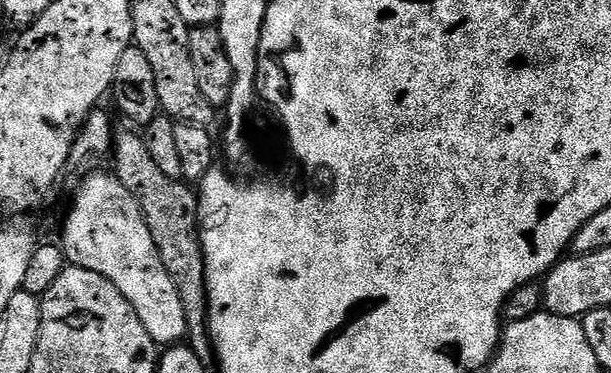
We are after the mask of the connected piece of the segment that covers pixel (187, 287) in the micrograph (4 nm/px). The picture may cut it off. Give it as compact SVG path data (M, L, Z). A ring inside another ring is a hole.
M116 129L111 139L110 157L115 158L113 173L121 184L125 184L129 196L137 200L145 216L145 224L149 224L149 232L153 232L153 244L157 244L157 252L161 252L161 264L165 264L165 272L169 272L173 279L177 296L181 296L191 349L200 356L210 355L213 339L207 323L207 276L199 228L199 199L188 183L165 176L165 172L157 168L149 153L146 137L138 129L127 129L131 130Z

